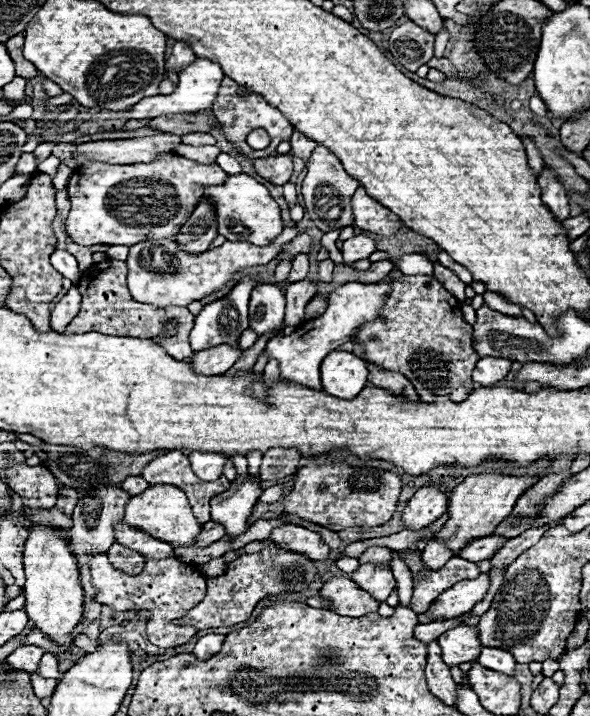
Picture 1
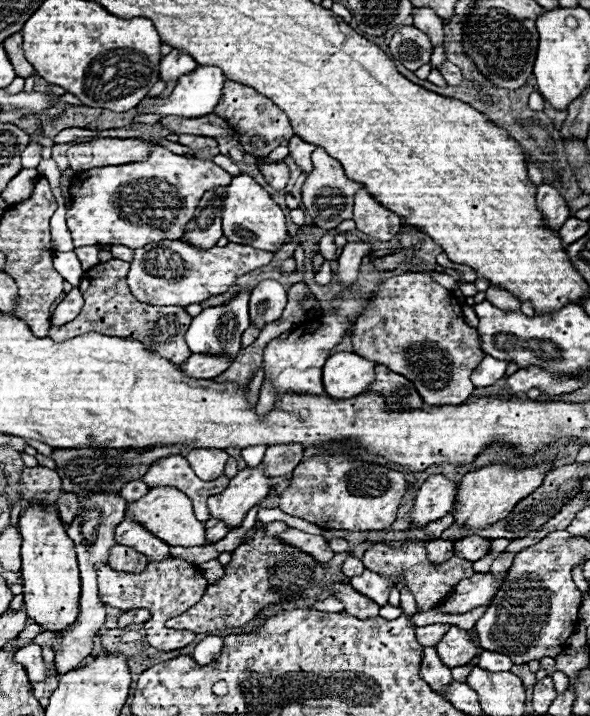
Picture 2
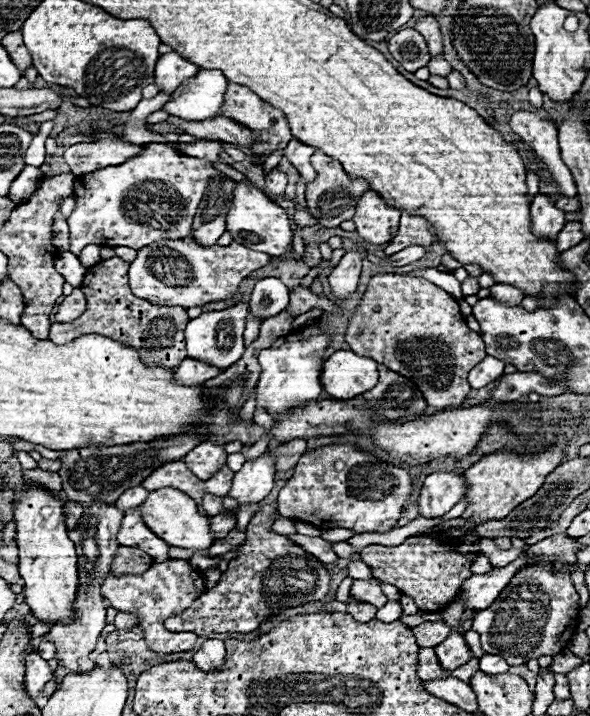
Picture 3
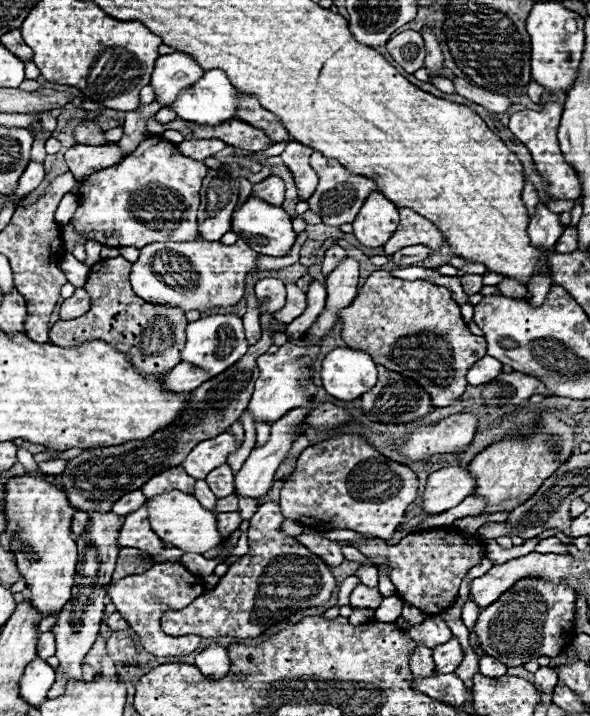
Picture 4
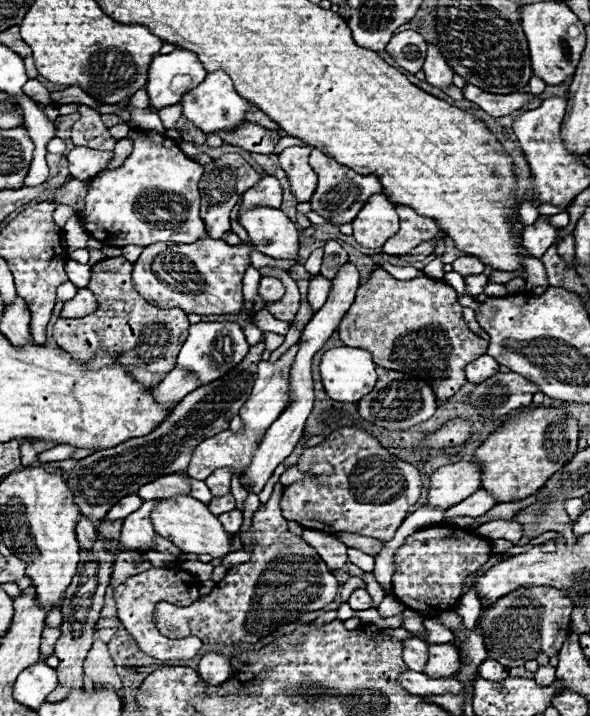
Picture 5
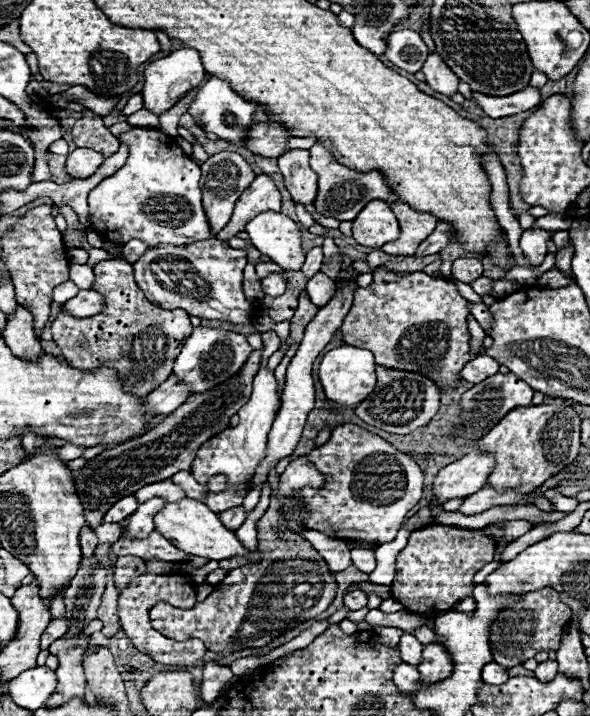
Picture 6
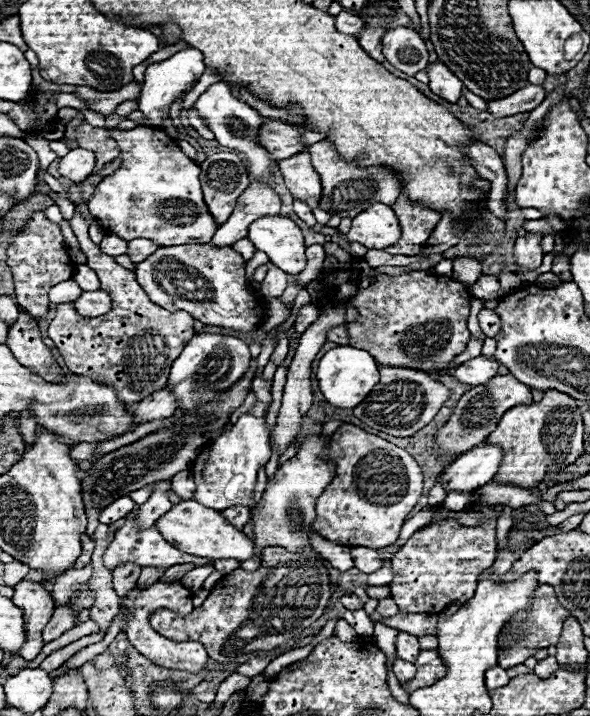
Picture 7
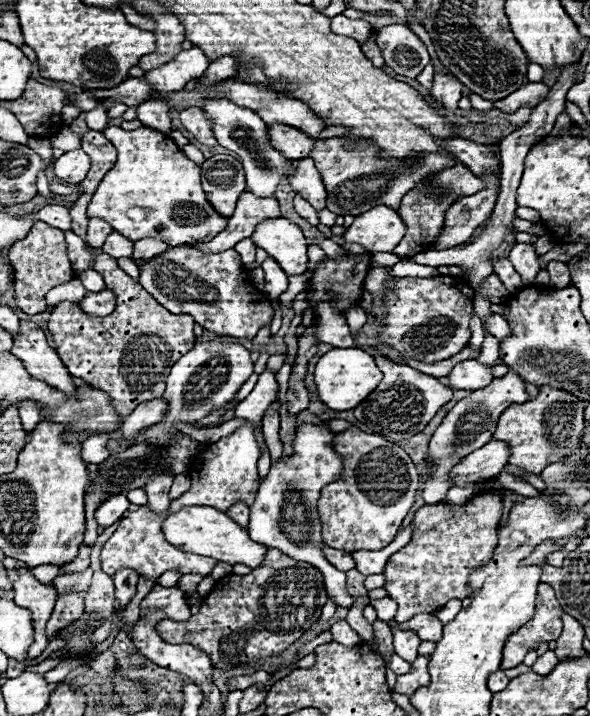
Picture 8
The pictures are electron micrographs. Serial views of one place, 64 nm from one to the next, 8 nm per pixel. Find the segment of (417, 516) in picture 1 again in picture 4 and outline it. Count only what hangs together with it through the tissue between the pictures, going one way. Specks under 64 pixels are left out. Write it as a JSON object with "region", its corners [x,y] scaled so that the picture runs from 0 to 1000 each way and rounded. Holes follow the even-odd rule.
{"region":[[[759,651],[732,659],[719,684],[715,709],[729,718],[756,715],[803,690],[807,670],[786,651]]]}

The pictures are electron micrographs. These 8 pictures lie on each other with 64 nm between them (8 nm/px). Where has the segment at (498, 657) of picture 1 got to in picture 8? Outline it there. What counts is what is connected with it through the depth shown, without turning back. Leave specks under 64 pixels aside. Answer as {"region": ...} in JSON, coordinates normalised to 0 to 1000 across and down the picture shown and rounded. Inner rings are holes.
{"region":[[[844,936],[844,939],[837,939],[831,947],[827,947],[827,964],[837,969],[837,966],[851,966],[858,958],[861,958],[861,947],[854,944],[854,939],[851,936]]]}

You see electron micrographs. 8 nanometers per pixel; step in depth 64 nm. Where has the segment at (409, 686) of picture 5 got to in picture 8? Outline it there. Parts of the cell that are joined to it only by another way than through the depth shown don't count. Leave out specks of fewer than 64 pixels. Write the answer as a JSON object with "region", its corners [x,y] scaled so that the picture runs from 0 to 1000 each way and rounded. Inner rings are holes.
{"region":[[[664,913],[658,925],[661,925],[661,933],[664,933],[664,939],[668,939],[668,941],[675,941],[675,944],[678,944],[678,941],[688,941],[688,939],[695,939],[695,927],[692,927],[688,922],[681,922],[678,916],[671,916],[671,913]]]}

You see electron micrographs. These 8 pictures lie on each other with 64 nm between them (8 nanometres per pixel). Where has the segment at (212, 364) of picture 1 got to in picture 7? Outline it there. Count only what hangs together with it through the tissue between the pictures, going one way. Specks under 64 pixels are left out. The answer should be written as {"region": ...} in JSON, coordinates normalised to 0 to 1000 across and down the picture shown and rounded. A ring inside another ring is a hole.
{"region":[[[281,539],[278,545],[234,561],[234,567],[227,573],[227,592],[224,595],[237,595],[237,592],[254,589],[254,587],[285,584],[295,578],[295,573],[298,573],[298,559],[295,559],[288,542]]]}

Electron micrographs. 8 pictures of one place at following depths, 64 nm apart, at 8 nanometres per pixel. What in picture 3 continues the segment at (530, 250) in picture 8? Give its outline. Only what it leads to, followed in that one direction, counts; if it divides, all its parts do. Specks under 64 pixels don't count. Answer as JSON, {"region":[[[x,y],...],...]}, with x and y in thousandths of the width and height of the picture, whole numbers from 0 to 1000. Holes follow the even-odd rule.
{"region":[[[912,271],[902,282],[902,324],[908,332],[922,332],[922,335],[942,335],[946,324],[956,318],[959,307],[956,307],[953,293],[946,293],[939,288],[939,279],[932,274]]]}

